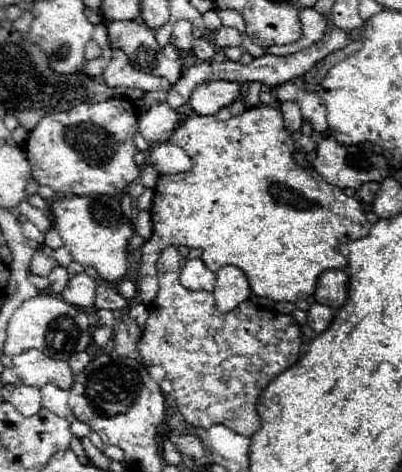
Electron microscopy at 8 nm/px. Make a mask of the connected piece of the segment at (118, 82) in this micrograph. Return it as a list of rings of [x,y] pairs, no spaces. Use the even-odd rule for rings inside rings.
[[[113,50],[111,60],[109,60],[109,64],[105,68],[105,74],[103,74],[103,82],[111,88],[129,86],[129,88],[145,90],[145,92],[161,88],[161,78],[155,78],[149,72],[133,68],[123,50]]]

